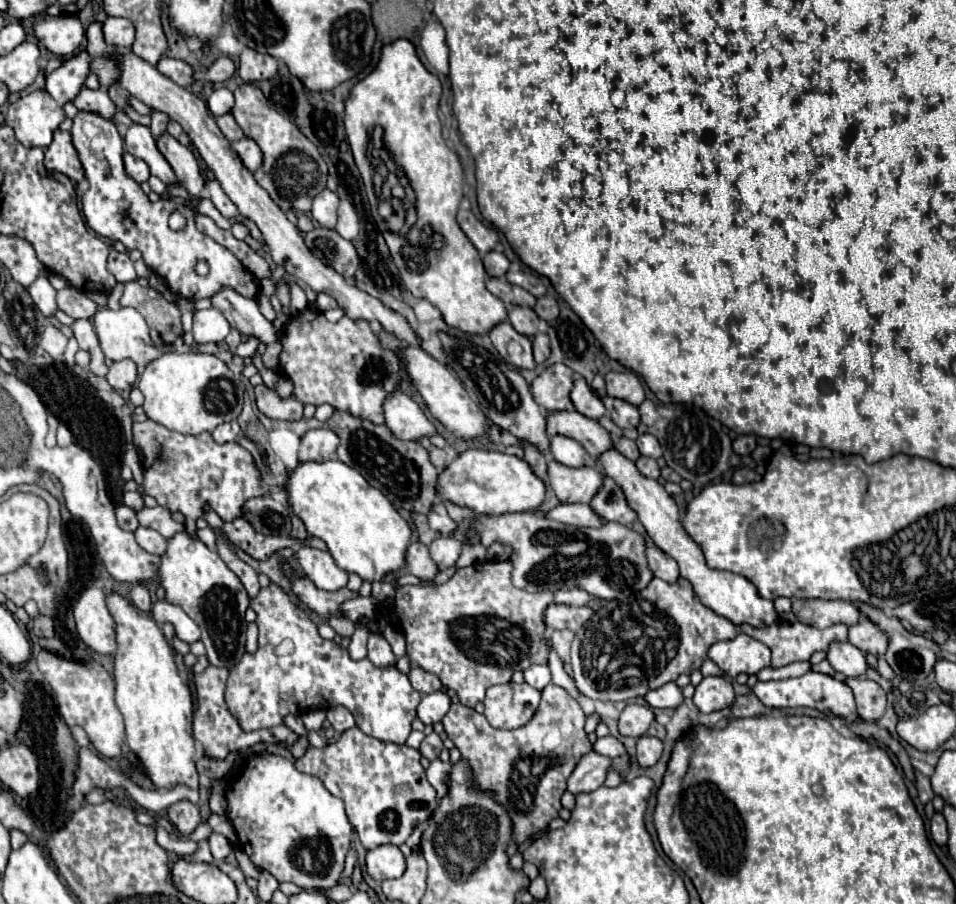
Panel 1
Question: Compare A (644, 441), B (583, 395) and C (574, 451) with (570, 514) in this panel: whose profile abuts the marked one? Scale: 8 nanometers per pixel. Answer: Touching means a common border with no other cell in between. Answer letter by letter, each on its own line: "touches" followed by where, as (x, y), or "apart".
A: apart
B: apart
C: apart

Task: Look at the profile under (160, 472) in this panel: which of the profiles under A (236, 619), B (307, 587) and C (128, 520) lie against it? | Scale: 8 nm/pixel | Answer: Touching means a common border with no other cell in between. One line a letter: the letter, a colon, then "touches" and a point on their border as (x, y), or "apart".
A: touches (188, 532)
B: apart
C: apart

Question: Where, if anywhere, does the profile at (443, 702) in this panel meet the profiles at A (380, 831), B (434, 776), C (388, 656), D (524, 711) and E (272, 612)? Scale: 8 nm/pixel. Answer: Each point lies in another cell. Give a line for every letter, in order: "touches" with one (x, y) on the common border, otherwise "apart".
A: apart
B: apart
C: apart
D: apart
E: touches (417, 705)

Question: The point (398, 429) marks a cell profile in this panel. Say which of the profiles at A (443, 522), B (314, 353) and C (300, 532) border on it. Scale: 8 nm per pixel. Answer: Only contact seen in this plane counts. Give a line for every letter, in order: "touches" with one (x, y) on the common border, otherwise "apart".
A: apart
B: touches (382, 403)
C: apart

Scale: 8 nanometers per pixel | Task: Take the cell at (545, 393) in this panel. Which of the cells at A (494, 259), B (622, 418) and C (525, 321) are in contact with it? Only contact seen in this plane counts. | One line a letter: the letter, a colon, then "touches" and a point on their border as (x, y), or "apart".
A: apart
B: apart
C: apart

